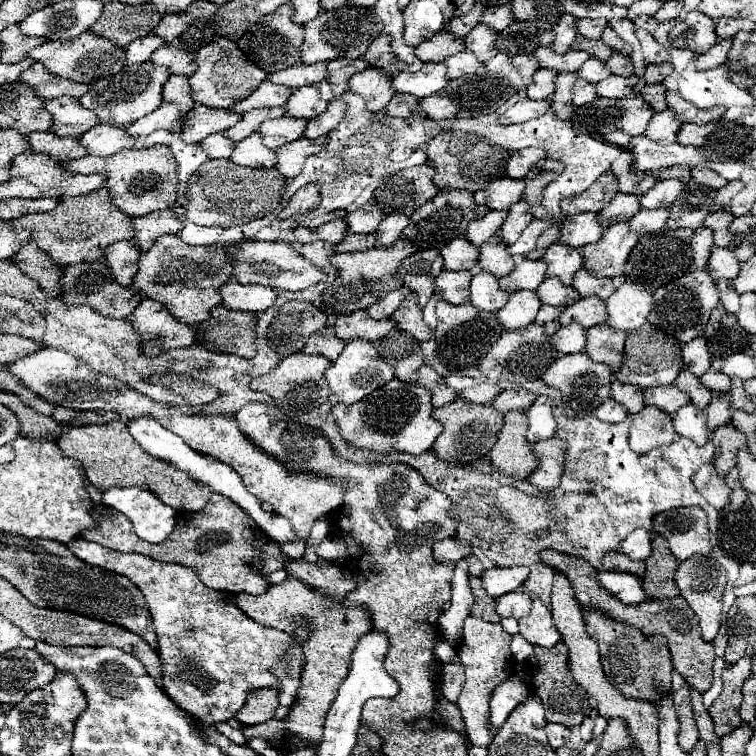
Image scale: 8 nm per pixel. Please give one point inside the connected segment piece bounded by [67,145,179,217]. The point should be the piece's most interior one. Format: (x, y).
(142, 180)

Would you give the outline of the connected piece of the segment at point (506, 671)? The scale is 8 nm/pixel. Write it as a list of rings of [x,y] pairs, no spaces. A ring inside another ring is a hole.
[[[469,615],[463,625],[463,641],[459,645],[459,657],[465,665],[465,683],[461,689],[461,695],[457,697],[457,707],[465,721],[465,731],[471,741],[471,745],[487,747],[493,741],[493,735],[489,731],[489,695],[491,691],[511,677],[511,651],[509,651],[511,635],[503,631],[501,623],[489,623],[479,617]]]

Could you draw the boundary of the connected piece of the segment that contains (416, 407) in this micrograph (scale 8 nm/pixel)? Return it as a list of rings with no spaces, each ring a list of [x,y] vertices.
[[[399,379],[389,381],[387,385],[375,389],[369,397],[353,405],[337,403],[331,413],[339,429],[343,431],[343,437],[351,445],[377,453],[407,451],[411,455],[421,455],[431,449],[431,445],[443,431],[443,425],[437,423],[437,419],[433,417],[429,389]]]

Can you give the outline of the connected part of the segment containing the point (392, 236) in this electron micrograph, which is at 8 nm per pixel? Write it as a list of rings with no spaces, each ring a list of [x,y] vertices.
[[[391,213],[385,217],[385,221],[377,229],[377,245],[379,247],[389,247],[393,245],[403,229],[409,225],[409,215],[407,213]]]

